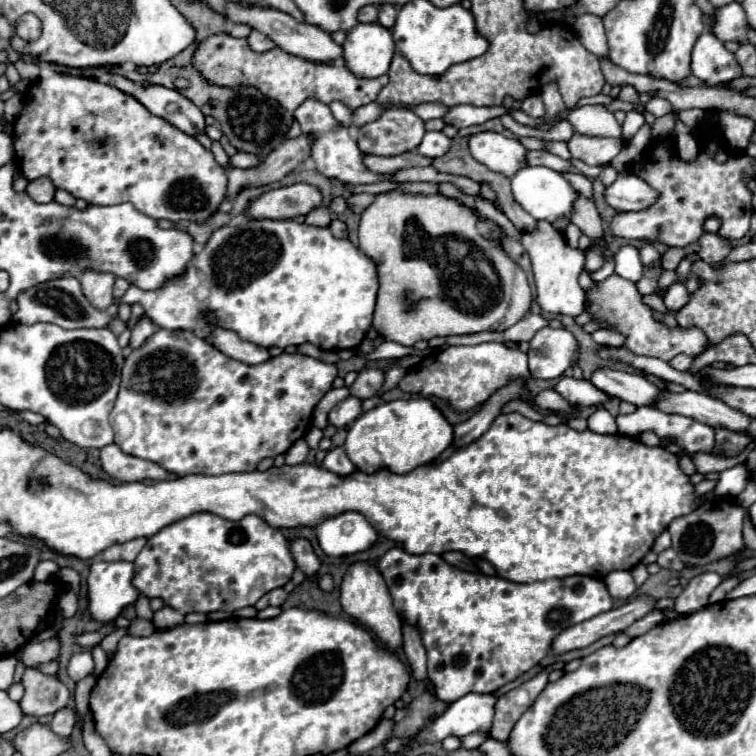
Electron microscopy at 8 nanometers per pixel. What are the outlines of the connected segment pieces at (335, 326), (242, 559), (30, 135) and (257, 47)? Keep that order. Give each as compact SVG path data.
M251 219L243 225L219 227L207 241L205 249L191 259L187 271L163 289L143 291L135 285L127 289L121 303L141 303L145 315L163 329L189 329L207 339L211 327L203 319L203 311L211 309L221 327L233 329L241 339L261 347L289 347L313 343L323 351L357 349L371 325L379 279L373 259L361 253L349 239L335 239L327 227L311 227L293 219L271 221Z
M195 513L187 519L181 519L169 527L163 527L155 533L139 557L135 559L135 587L145 597L161 597L165 605L175 607L177 611L193 613L211 613L225 609L227 613L255 605L265 593L283 587L295 571L295 561L289 553L287 539L283 533L267 525L257 515L247 515L241 521L229 521L213 513Z
M51 75L51 77L45 77L45 79L37 79L29 87L29 91L23 95L23 111L21 111L19 119L13 125L13 145L15 145L15 163L17 163L23 177L27 177L29 181L39 179L39 177L49 177L55 183L57 189L65 189L73 197L85 199L87 203L93 203L93 205L117 205L117 203L127 203L129 201L131 205L135 205L137 211L141 211L141 213L145 213L147 217L153 217L153 219L169 219L173 223L179 223L179 221L205 223L207 219L211 219L217 213L221 201L227 195L227 171L225 171L225 167L221 167L215 161L213 153L209 149L205 149L195 137L175 129L169 121L149 113L135 97L131 97L127 93L121 93L119 89L115 89L111 85L89 81L89 79L75 77L75 75Z
M251 31L249 33L249 37L247 37L247 41L249 41L249 45L251 45L251 49L253 51L269 51L269 49L273 49L275 47L275 43L271 41L271 39L267 39L263 33L259 33L259 31Z

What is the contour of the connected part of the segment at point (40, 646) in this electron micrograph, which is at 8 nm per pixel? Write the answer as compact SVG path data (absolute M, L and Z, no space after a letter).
M49 637L45 641L27 643L21 651L21 663L25 667L33 667L37 663L49 663L59 657L59 637Z

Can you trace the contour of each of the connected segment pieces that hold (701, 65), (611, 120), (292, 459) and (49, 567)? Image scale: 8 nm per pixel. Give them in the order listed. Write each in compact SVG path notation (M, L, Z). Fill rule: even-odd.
M703 31L691 51L691 73L711 87L741 77L735 55L711 31Z
M581 105L565 117L573 131L587 137L621 137L621 125L607 105Z
M299 439L299 441L295 441L295 443L291 445L291 449L285 453L285 461L287 461L289 465L299 465L299 463L303 463L303 461L307 459L307 453L309 453L307 441L305 441L305 439Z
M41 561L35 569L35 581L47 581L51 575L59 571L59 565L55 561Z

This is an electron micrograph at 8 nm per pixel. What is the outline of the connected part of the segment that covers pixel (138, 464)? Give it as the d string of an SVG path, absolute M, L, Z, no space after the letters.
M115 443L105 445L101 449L101 467L107 475L111 475L117 481L143 481L143 479L153 479L153 481L163 481L163 479L175 479L175 475L167 473L163 467L157 463L125 455Z

